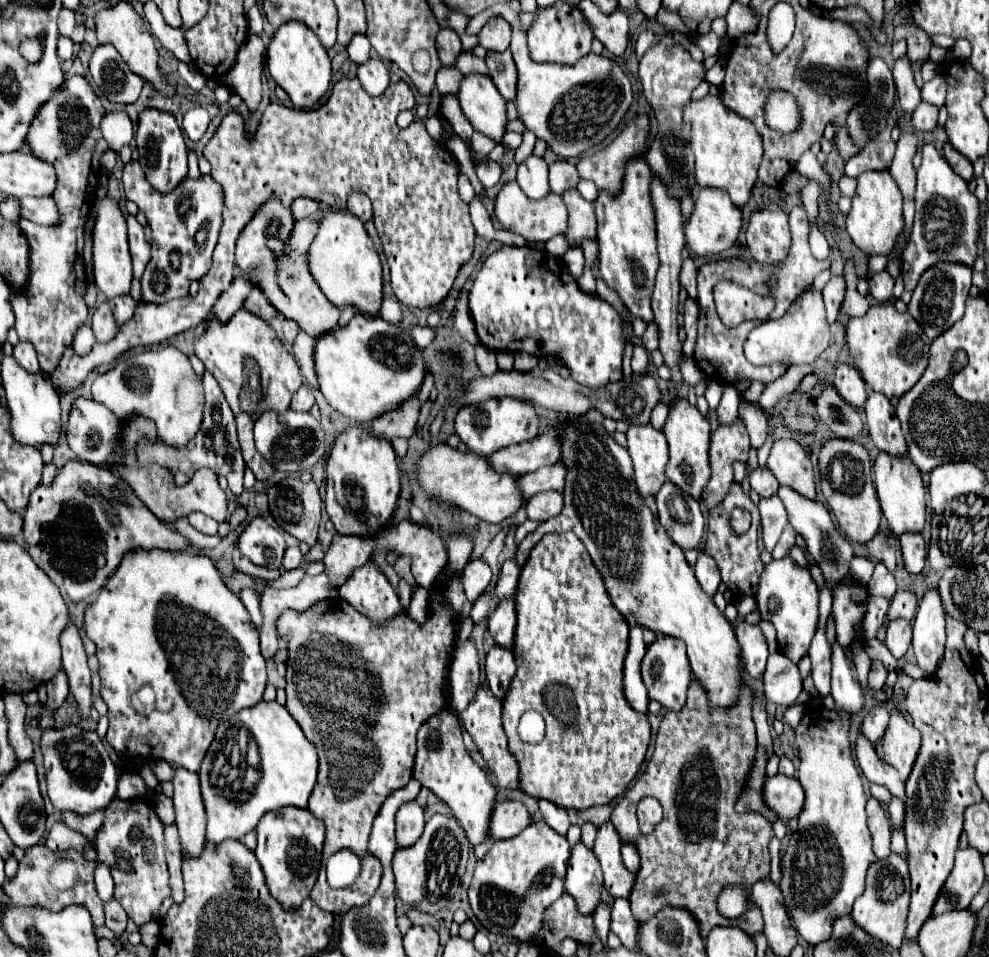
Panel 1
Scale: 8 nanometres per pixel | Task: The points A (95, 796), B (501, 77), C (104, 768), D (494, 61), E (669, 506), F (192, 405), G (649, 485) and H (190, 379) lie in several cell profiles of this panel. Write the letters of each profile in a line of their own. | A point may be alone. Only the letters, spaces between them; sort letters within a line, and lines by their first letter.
A C
B D
E
F H
G

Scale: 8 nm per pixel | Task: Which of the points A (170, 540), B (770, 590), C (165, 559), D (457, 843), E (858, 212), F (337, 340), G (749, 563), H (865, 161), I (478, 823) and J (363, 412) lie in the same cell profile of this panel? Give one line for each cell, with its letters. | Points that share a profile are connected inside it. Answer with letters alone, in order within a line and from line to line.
A
B
C
D
E
F J
G
H
I

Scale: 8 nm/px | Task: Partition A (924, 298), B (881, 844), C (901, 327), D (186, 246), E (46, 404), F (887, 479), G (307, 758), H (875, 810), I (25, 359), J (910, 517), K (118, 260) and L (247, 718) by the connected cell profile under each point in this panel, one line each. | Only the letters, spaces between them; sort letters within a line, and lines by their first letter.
A
B H
C
D
E
F J
G L
I
K

